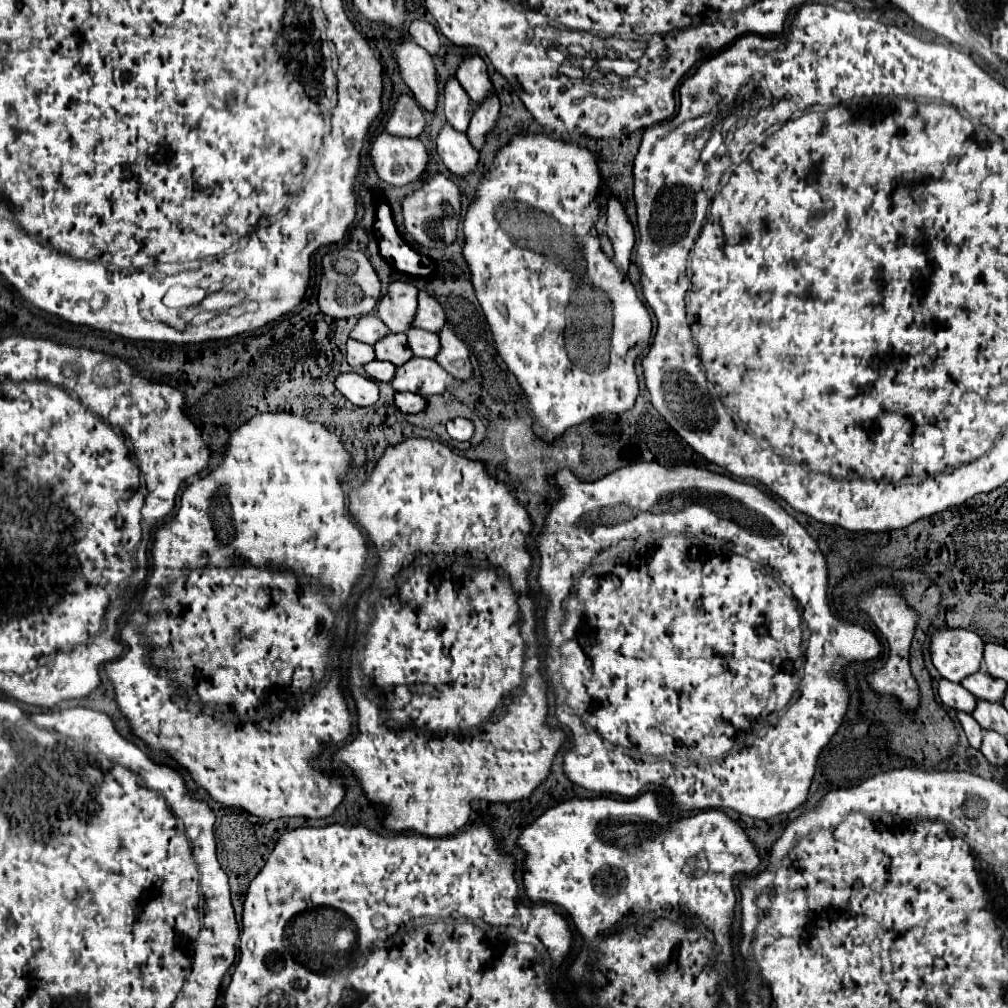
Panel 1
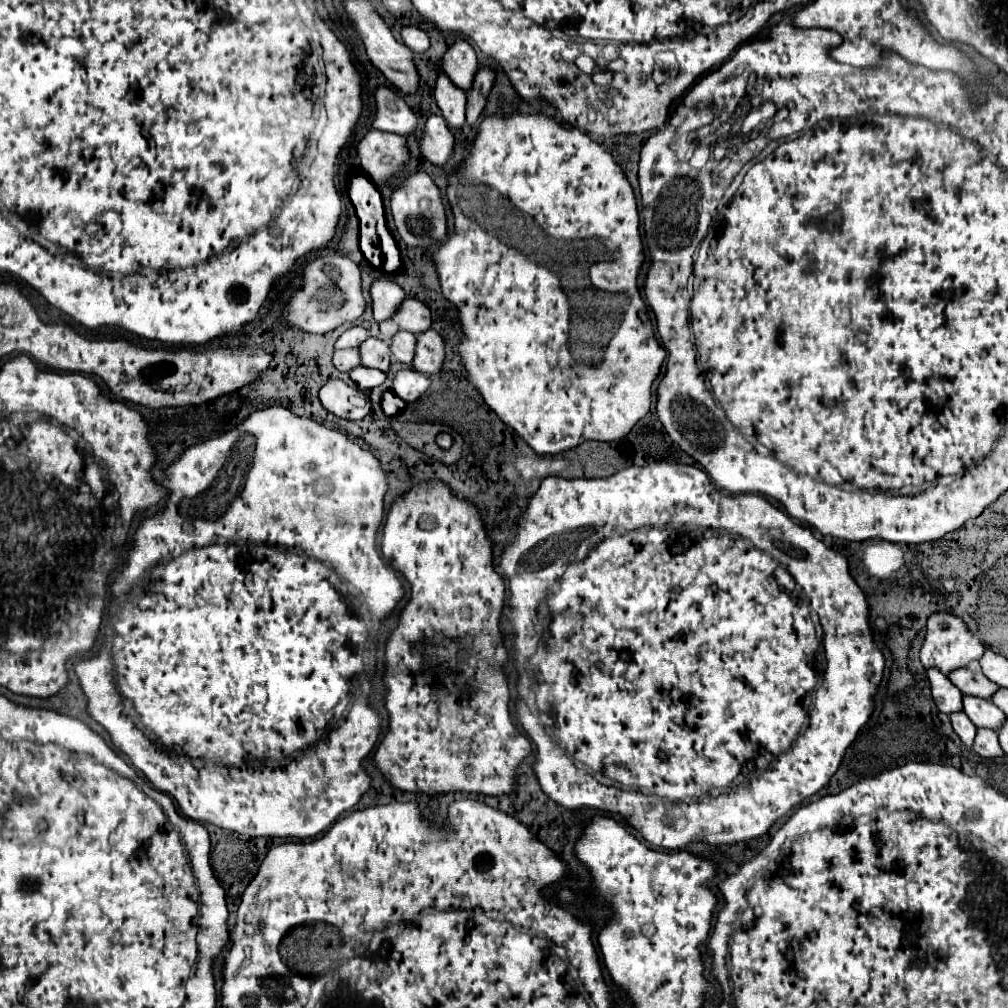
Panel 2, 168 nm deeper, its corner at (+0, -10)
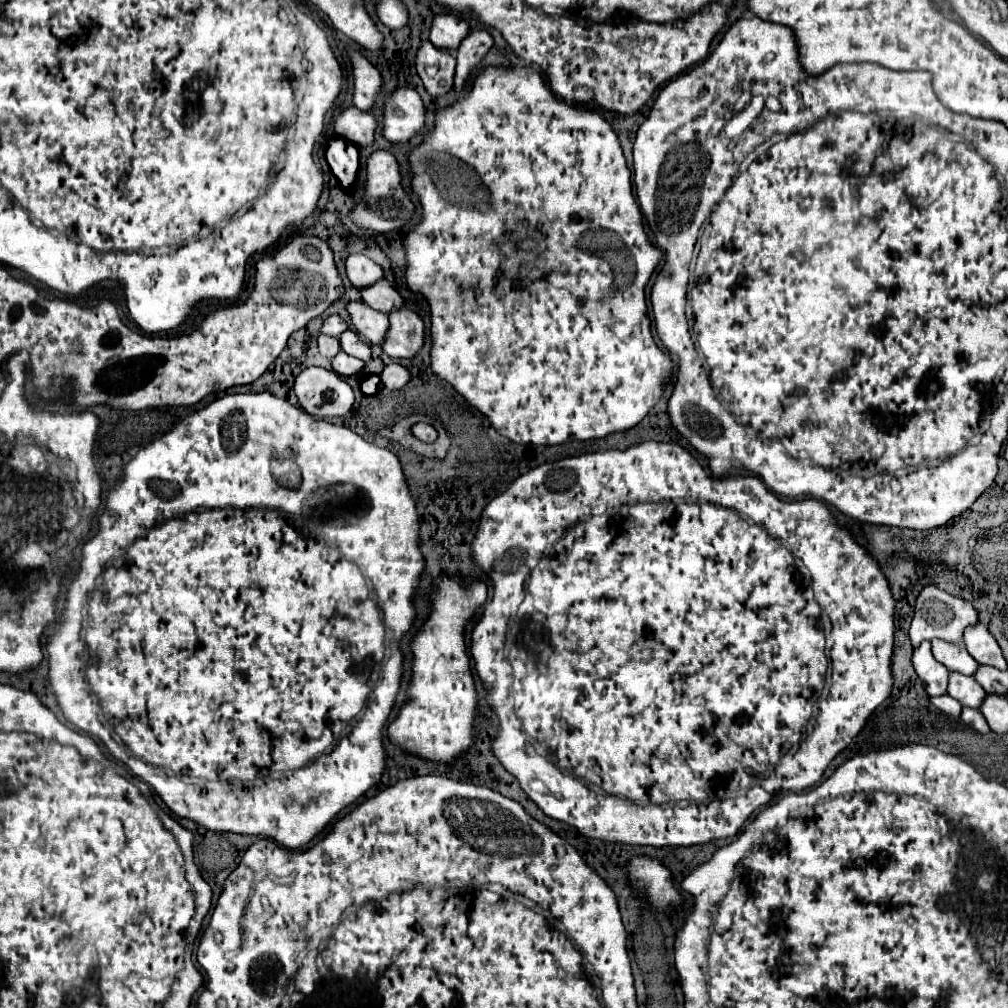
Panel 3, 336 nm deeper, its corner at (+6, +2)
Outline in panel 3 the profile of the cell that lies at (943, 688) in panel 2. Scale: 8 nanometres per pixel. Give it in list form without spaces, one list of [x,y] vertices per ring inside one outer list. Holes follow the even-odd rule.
[[[921,642],[921,646],[915,648],[913,666],[915,666],[915,672],[917,672],[919,680],[923,682],[923,688],[929,696],[941,696],[947,692],[949,670],[945,666],[937,664],[937,660],[933,660],[929,642]]]

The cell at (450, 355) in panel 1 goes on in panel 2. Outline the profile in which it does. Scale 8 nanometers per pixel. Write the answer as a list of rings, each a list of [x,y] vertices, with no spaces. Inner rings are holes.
[[[427,330],[417,336],[417,352],[413,368],[433,376],[439,374],[445,362],[445,340],[435,330]]]

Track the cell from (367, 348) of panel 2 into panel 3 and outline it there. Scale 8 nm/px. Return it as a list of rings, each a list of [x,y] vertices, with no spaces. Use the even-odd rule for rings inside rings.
[[[345,330],[339,336],[339,344],[341,344],[341,350],[347,352],[349,356],[355,356],[359,360],[369,360],[371,358],[371,348],[367,344],[363,344],[359,334],[353,332],[353,330]]]

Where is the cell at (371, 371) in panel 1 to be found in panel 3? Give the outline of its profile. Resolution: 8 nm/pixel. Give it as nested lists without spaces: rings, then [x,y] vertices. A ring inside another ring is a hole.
[[[339,352],[337,356],[331,358],[331,368],[333,368],[333,372],[337,372],[341,376],[353,376],[353,374],[361,372],[363,362],[345,354],[345,352]]]

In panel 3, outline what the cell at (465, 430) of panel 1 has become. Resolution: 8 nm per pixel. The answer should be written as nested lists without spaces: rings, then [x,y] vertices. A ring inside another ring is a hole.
[[[423,422],[413,424],[413,426],[411,426],[411,434],[413,434],[417,440],[421,440],[421,442],[433,442],[433,440],[437,438],[435,428],[429,426],[429,424],[423,424]]]

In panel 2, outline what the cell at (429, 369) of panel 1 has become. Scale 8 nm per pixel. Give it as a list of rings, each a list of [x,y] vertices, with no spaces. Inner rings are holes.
[[[405,368],[405,370],[399,370],[397,376],[395,376],[395,382],[393,382],[393,392],[405,400],[407,404],[411,402],[417,402],[425,390],[431,386],[431,378],[417,372],[417,370],[411,370],[411,368]]]

